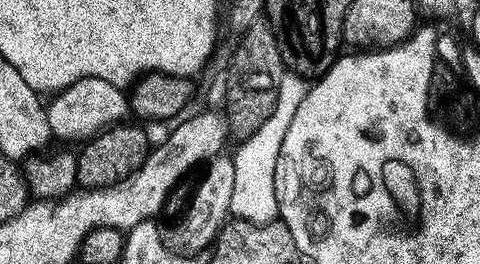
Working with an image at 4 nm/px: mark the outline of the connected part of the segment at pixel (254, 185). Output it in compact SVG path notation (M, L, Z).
M286 72L280 78L278 100L260 129L258 143L260 150L248 150L242 160L234 161L234 196L230 196L231 217L242 222L275 222L278 218L278 200L276 199L276 185L274 172L278 164L278 152L281 150L282 140L286 131L294 120L302 100L308 95L309 81L301 75Z

